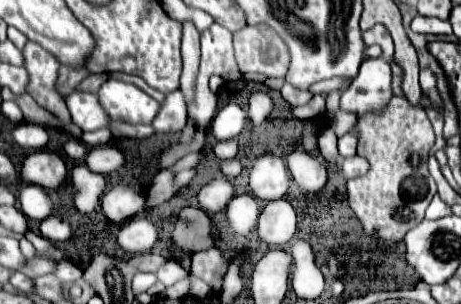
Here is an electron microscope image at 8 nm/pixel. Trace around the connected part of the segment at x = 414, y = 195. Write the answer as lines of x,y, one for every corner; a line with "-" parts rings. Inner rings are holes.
392,97
382,117
360,117
356,129
360,131
358,155
370,161
370,171
358,179
348,181
348,203
362,221
368,235
388,241
402,241
404,235
424,219
424,211
436,193
436,183
428,173
428,155
434,145
432,123
422,107
410,105
404,97

